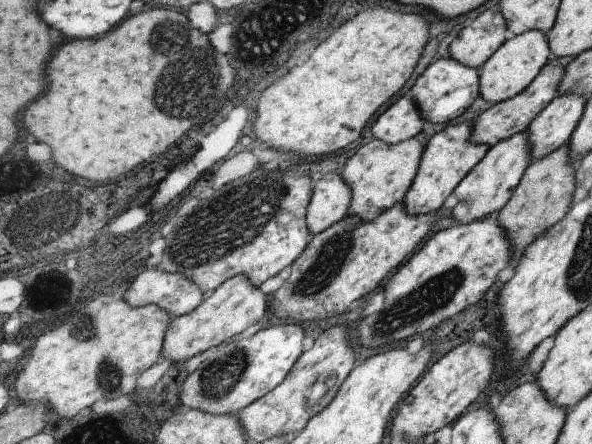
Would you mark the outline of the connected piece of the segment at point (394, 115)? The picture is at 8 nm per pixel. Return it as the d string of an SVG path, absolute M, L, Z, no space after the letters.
M402 97L379 116L371 130L374 138L398 144L420 136L424 126L426 120L415 100Z

